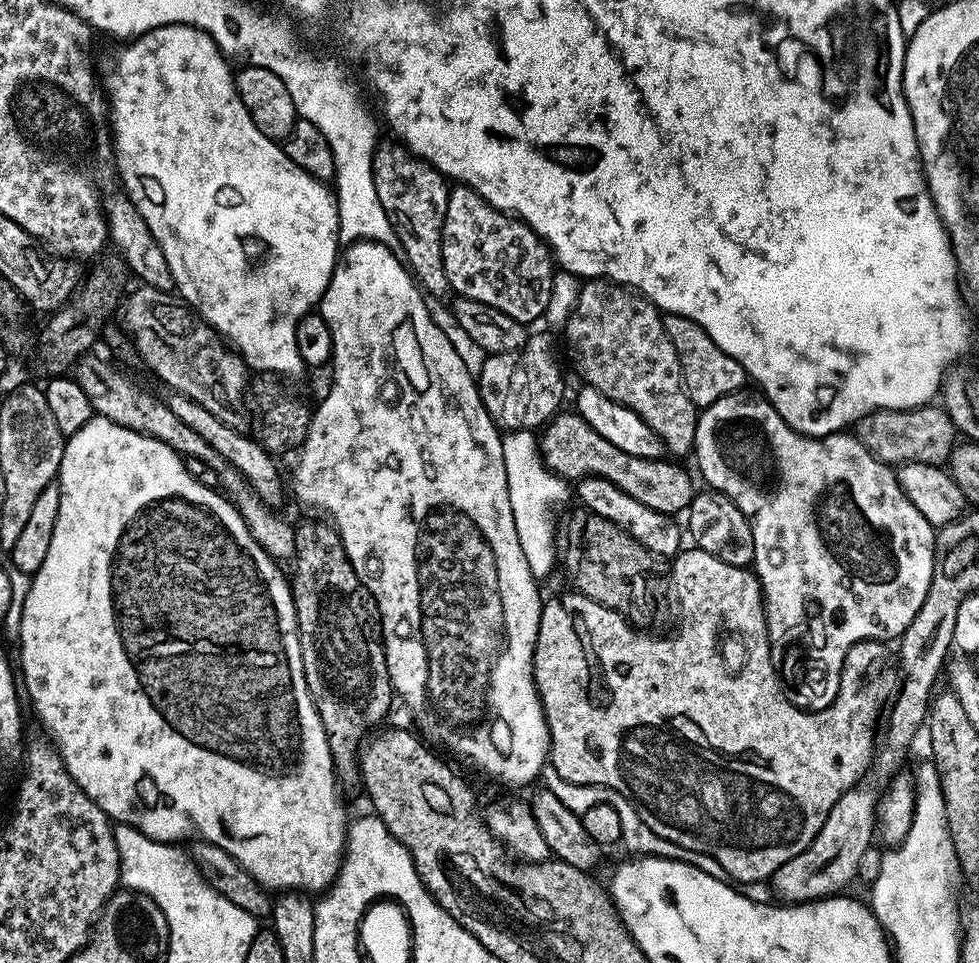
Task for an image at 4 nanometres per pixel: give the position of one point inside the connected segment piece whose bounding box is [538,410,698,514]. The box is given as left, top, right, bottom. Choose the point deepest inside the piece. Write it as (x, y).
(572, 449)

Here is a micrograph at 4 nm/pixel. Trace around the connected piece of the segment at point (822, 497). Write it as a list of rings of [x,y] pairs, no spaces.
[[[747,391],[731,392],[729,396],[718,398],[709,408],[699,413],[696,421],[696,447],[694,457],[700,472],[709,489],[723,492],[729,500],[736,503],[736,509],[744,516],[750,510],[754,514],[754,504],[764,504],[772,510],[772,524],[755,524],[752,528],[754,538],[754,558],[752,564],[757,576],[760,577],[760,590],[764,593],[764,616],[768,619],[768,643],[773,649],[784,648],[785,668],[782,676],[785,681],[797,679],[798,669],[805,668],[808,676],[816,680],[819,676],[832,684],[832,680],[840,680],[839,668],[844,664],[844,655],[863,640],[878,640],[881,642],[895,641],[910,622],[914,622],[914,614],[918,614],[918,606],[922,606],[922,598],[926,598],[926,590],[930,590],[930,578],[934,570],[934,546],[936,532],[932,524],[914,510],[910,498],[900,489],[895,471],[889,465],[883,464],[877,456],[871,456],[857,440],[855,435],[847,431],[833,432],[831,436],[804,436],[795,432],[774,410],[774,406],[763,395],[747,396]]]

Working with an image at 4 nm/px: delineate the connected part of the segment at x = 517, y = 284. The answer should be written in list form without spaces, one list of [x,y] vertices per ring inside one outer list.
[[[456,186],[449,191],[440,245],[448,287],[457,297],[494,306],[525,326],[532,326],[547,310],[554,269],[554,257],[548,245],[523,220],[491,208],[474,189]]]

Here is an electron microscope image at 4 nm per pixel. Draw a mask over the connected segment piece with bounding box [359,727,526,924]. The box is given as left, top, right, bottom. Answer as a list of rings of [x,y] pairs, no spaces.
[[[387,728],[380,730],[385,732],[377,731],[359,753],[363,791],[368,791],[376,807],[373,808],[375,815],[380,816],[394,838],[406,846],[426,891],[440,903],[446,914],[450,914],[450,918],[454,918],[454,922],[460,924],[460,900],[468,900],[472,896],[474,902],[472,890],[476,882],[514,882],[514,872],[518,882],[526,870],[526,862],[512,858],[496,862],[500,841],[484,823],[481,809],[476,809],[476,796],[471,786],[446,761],[439,760],[414,733],[404,728]]]

